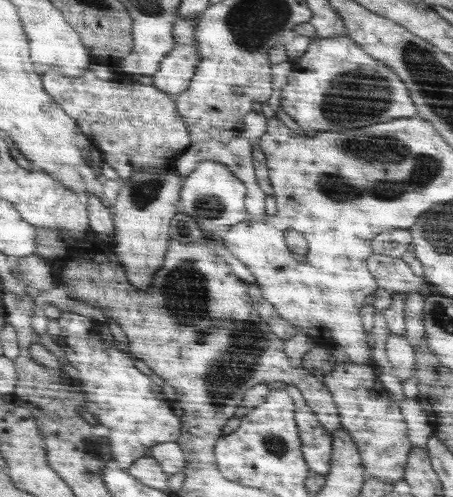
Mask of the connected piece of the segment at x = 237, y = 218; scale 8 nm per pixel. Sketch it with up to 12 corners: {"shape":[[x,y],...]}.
{"shape":[[203,160],[178,208],[214,235],[250,219],[245,183]]}

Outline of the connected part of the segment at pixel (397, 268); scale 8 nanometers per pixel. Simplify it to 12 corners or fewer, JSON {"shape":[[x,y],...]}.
{"shape":[[372,254],[367,267],[389,293],[432,284],[402,259]]}

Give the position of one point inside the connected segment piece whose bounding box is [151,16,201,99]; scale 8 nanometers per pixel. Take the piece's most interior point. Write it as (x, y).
(177, 69)

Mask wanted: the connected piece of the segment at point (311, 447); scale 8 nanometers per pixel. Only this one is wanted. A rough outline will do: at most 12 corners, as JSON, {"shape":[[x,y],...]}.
{"shape":[[296,386],[284,390],[294,402],[301,449],[314,475],[332,469],[332,435]]}

